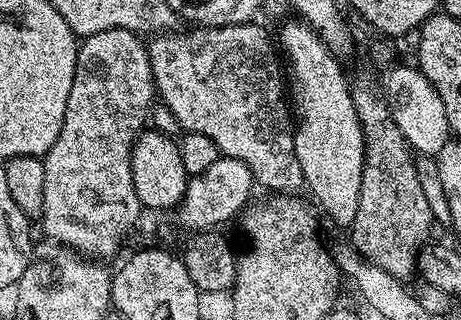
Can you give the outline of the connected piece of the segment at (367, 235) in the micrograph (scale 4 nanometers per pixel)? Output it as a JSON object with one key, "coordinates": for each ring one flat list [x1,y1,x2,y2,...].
{"coordinates":[[368,67,353,76,351,84,357,122,363,127,365,166,361,174,361,198,357,198,357,218,351,223,349,240,369,262,407,282,411,275,416,275,420,250,432,239,433,219,417,178,416,157,394,121,380,81,375,81,376,69]]}

